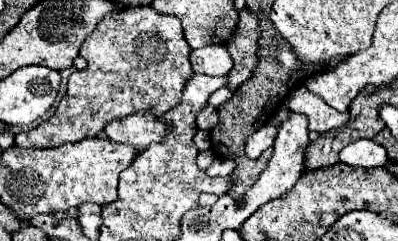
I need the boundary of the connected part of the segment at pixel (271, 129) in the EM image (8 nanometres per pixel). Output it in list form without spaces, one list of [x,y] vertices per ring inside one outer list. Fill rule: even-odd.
[[[274,122],[264,124],[264,126],[248,140],[248,144],[246,144],[246,154],[248,154],[250,158],[258,158],[266,148],[270,148],[270,146],[272,146],[272,140],[274,140],[276,134],[278,134],[278,126],[280,126],[280,124],[274,124]]]

